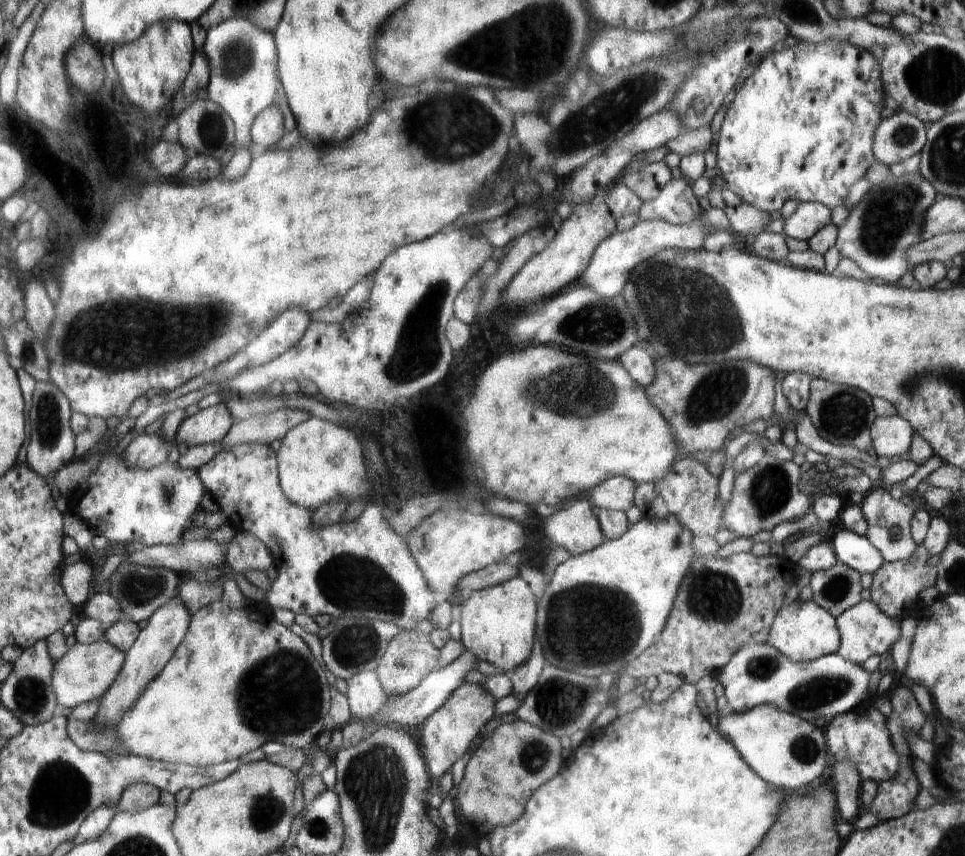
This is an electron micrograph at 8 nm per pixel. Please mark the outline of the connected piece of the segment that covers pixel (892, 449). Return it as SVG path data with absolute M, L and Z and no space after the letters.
M898 414L878 417L872 428L873 446L877 456L888 459L894 456L906 457L914 433L912 425Z

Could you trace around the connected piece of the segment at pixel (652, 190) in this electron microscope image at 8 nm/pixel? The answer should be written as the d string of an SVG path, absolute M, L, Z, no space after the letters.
M664 160L645 164L636 174L621 176L620 182L633 190L643 202L654 200L657 194L672 180L671 170Z

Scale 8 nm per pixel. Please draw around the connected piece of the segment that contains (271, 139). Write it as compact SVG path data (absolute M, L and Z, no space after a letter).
M270 105L264 109L254 120L251 127L250 151L252 155L260 155L270 148L274 148L276 143L285 133L285 116L278 105Z

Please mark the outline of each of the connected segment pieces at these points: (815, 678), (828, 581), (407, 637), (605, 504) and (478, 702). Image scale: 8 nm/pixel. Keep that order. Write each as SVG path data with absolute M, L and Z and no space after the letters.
M768 643L744 645L718 674L731 712L743 713L760 705L774 705L807 721L833 717L856 708L868 694L870 674L862 665L842 658L824 655L810 662L789 659Z
M838 561L832 569L812 574L809 584L812 588L812 601L825 607L834 618L862 602L862 574L852 567Z
M402 629L400 634L390 641L388 651L384 654L376 671L383 687L391 695L404 695L415 686L421 684L433 671L438 670L440 649L430 641L430 634L414 629Z
M625 476L610 477L591 489L594 508L627 512L635 504L638 483Z
M462 683L449 699L423 723L422 730L418 732L428 770L438 780L460 756L466 754L474 736L486 726L486 722L494 716L494 697L482 686L476 683Z

